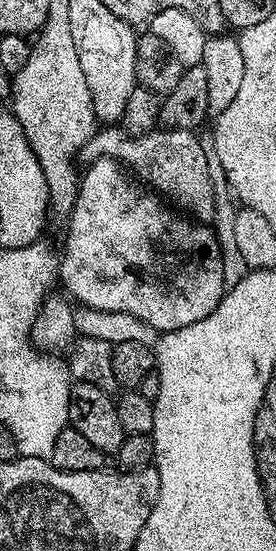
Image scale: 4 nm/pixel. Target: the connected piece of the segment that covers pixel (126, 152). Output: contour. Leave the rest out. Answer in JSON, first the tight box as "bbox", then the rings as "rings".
{"bbox":[78,125,218,225],"rings":[[[108,125],[92,134],[78,155],[88,165],[105,157],[119,161],[137,180],[143,181],[153,192],[163,196],[169,204],[175,205],[193,220],[208,225],[218,215],[218,191],[214,186],[214,175],[212,179],[212,171],[208,168],[209,152],[206,147],[204,152],[198,136],[191,131],[157,129],[142,137],[132,137],[124,134],[119,126]]]}

